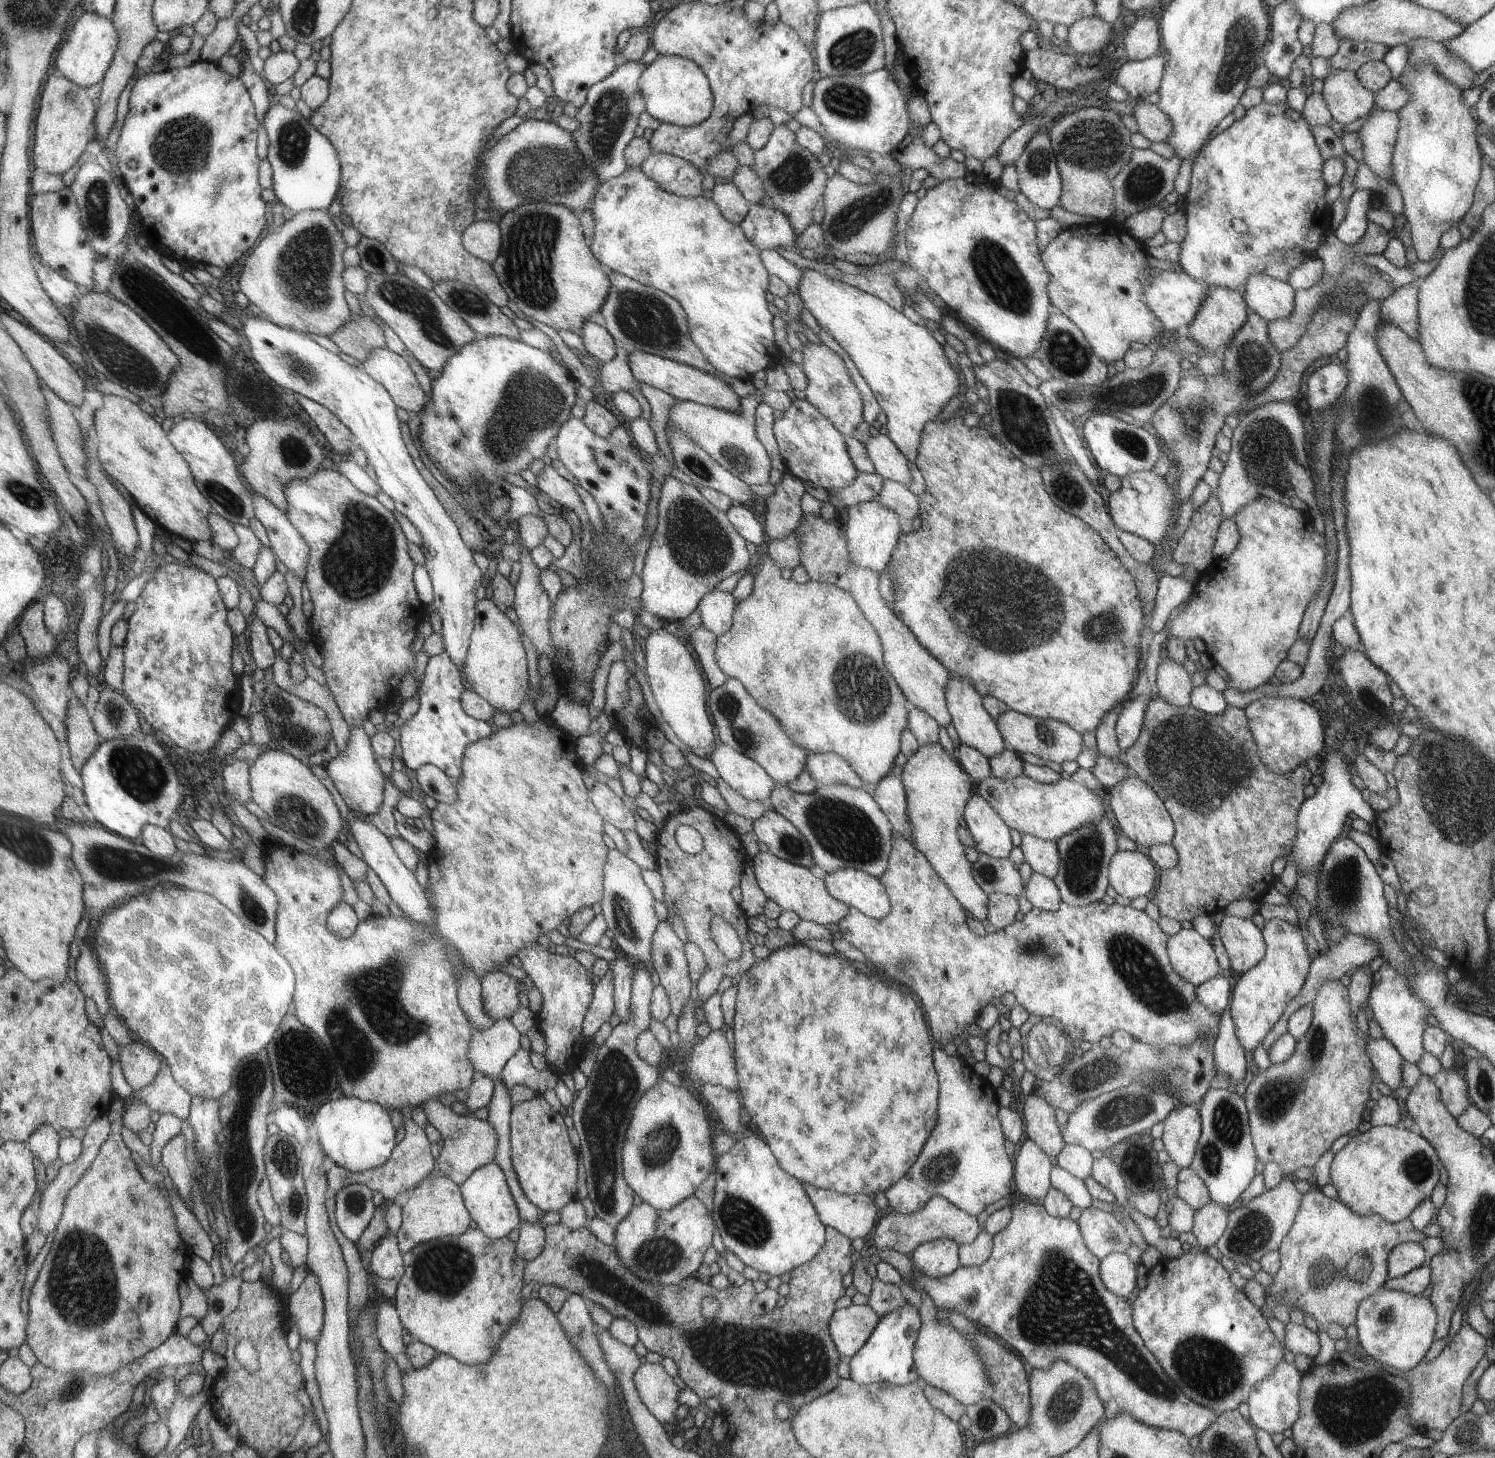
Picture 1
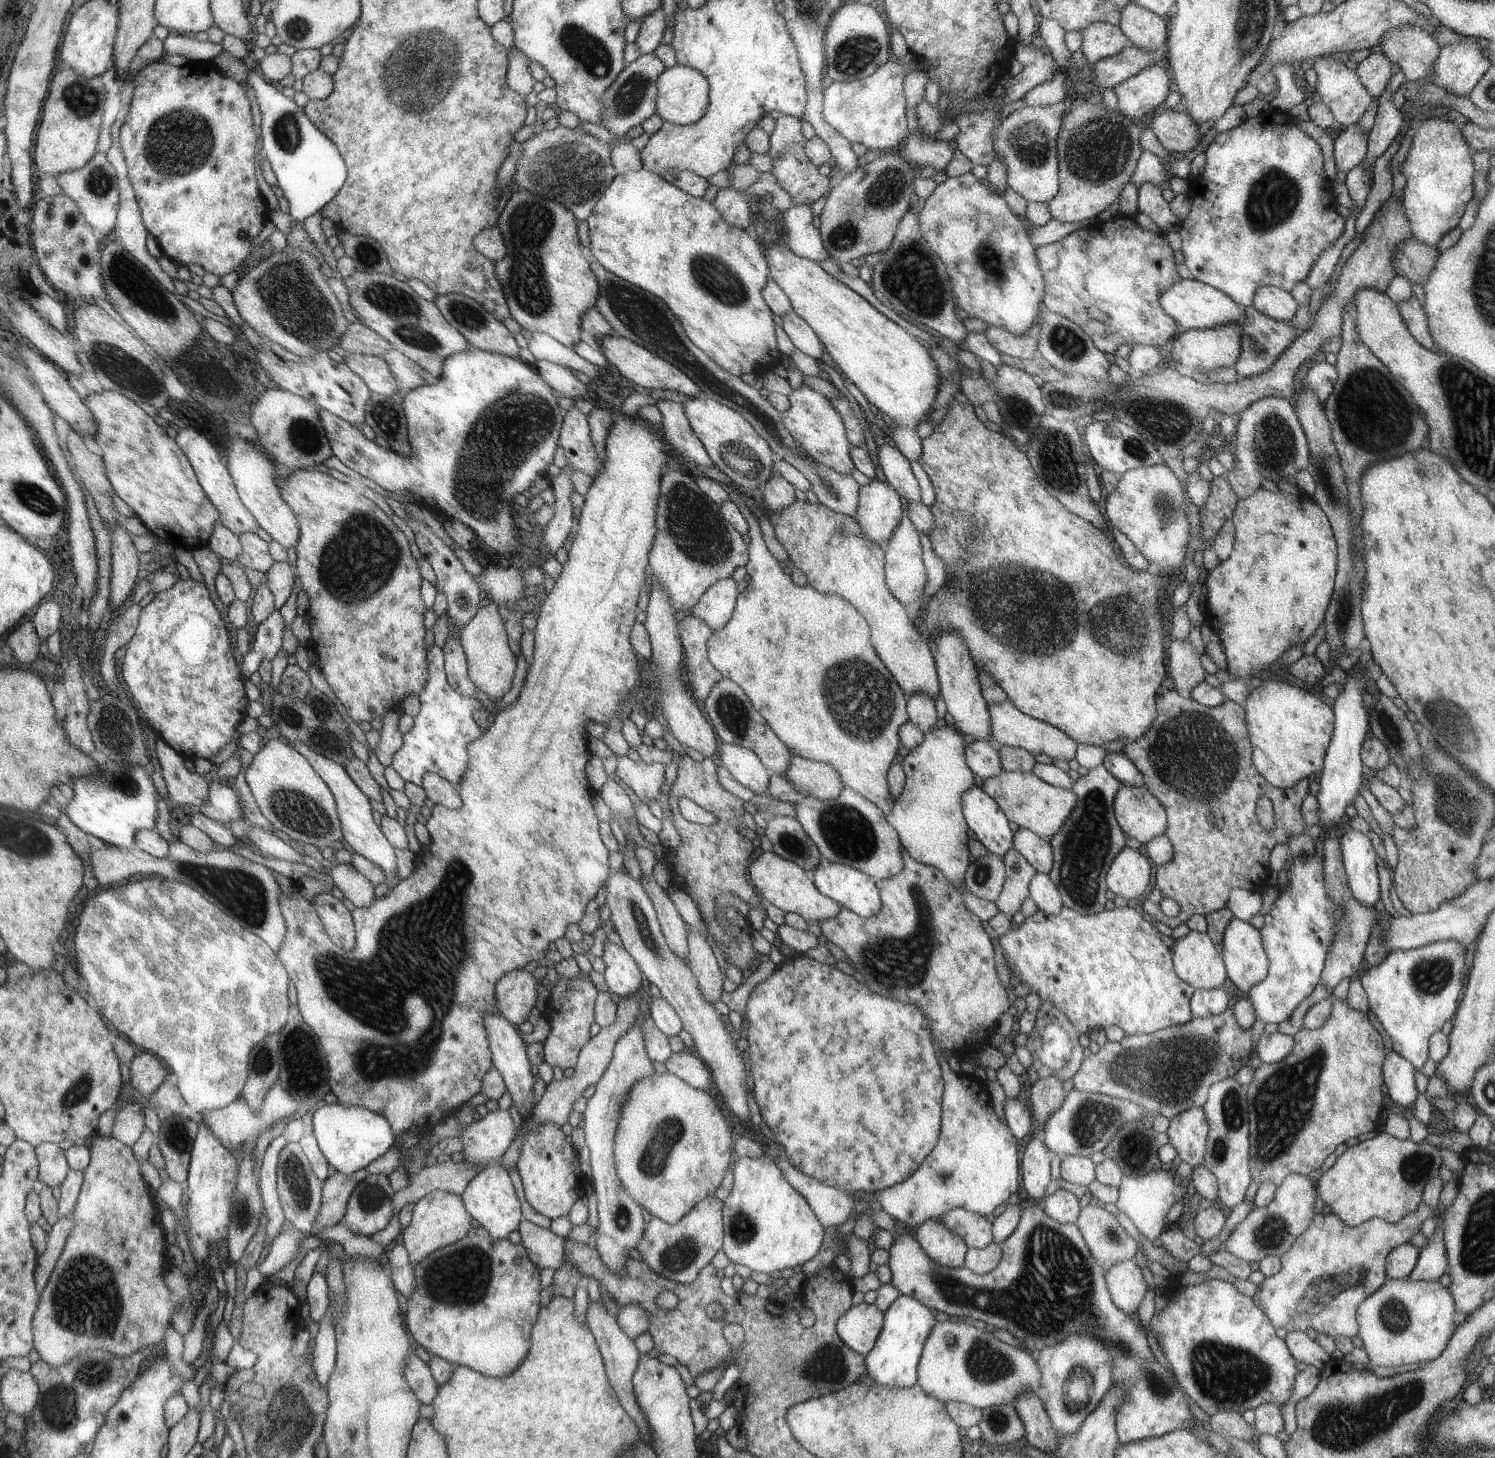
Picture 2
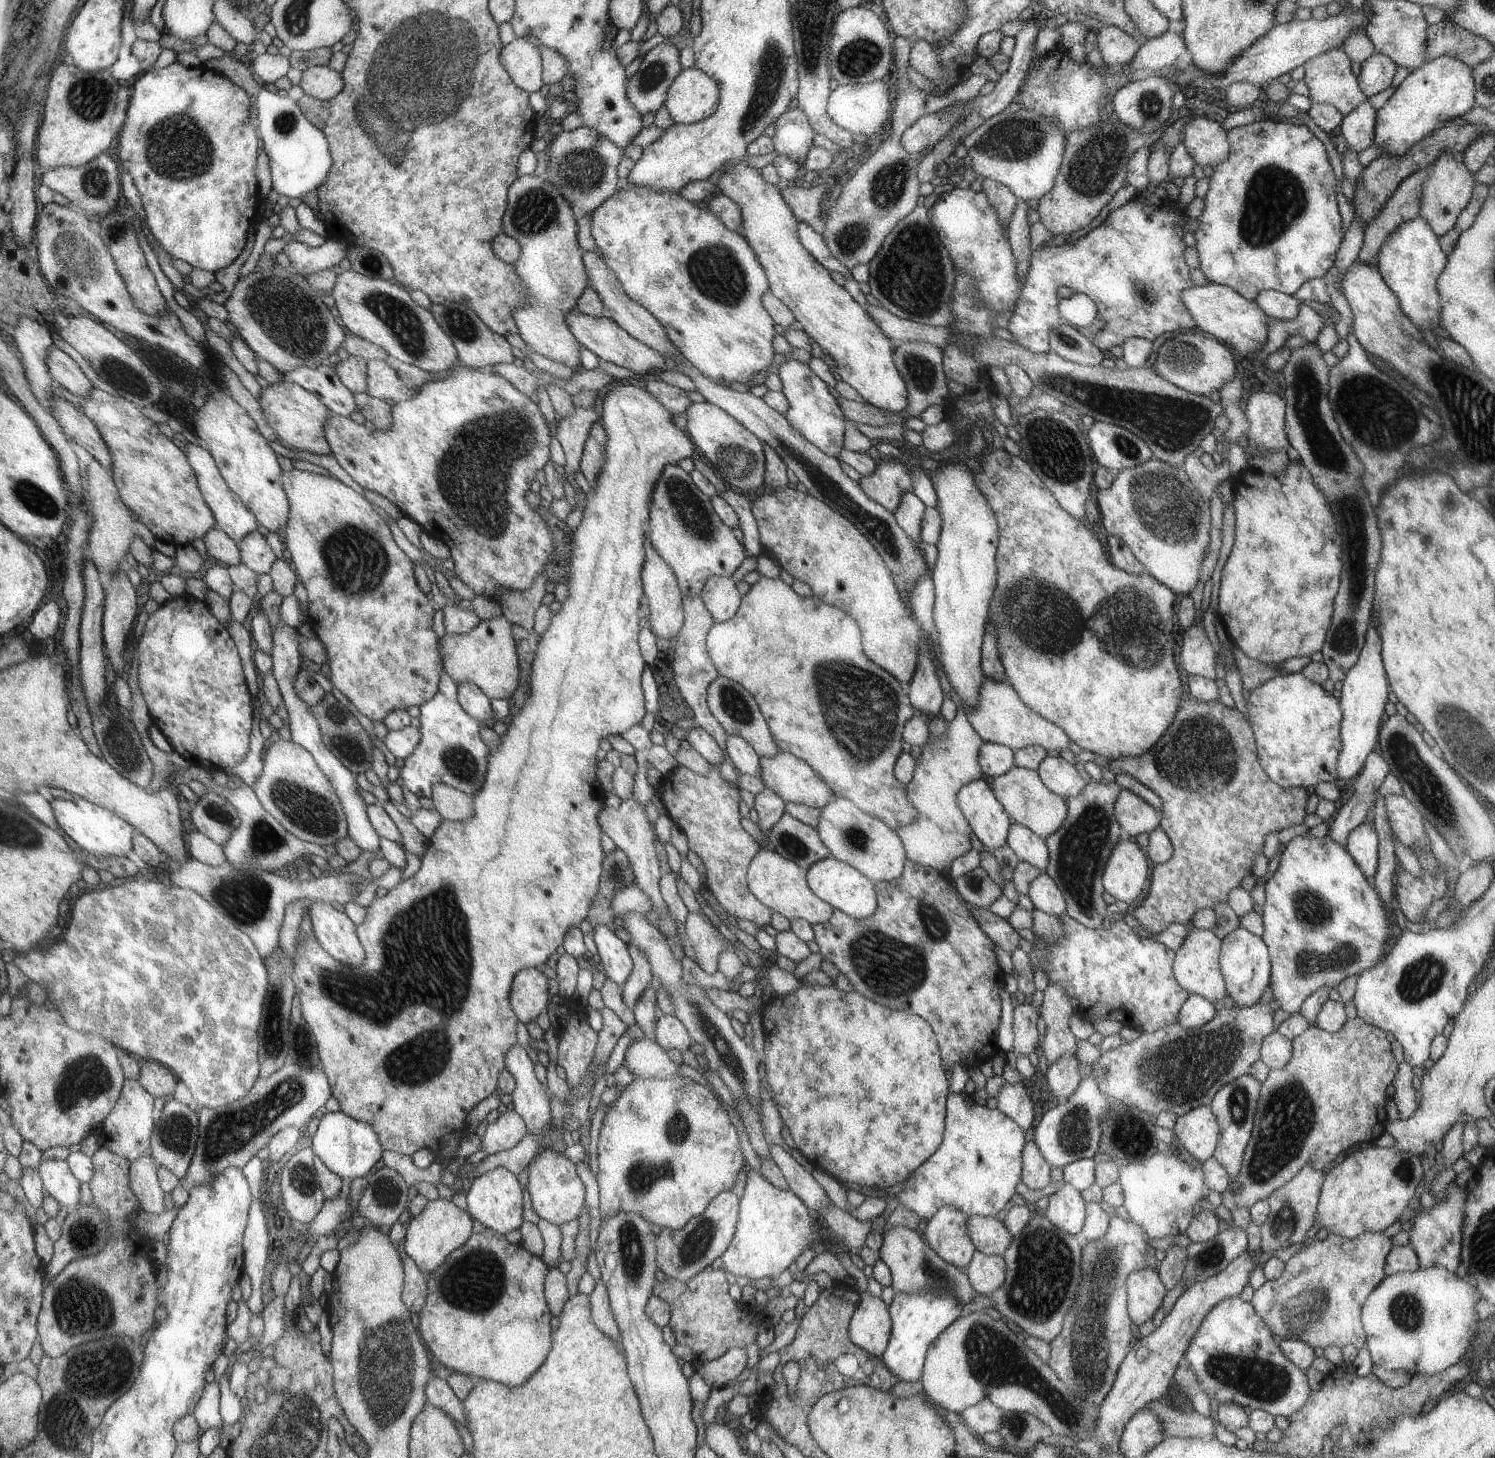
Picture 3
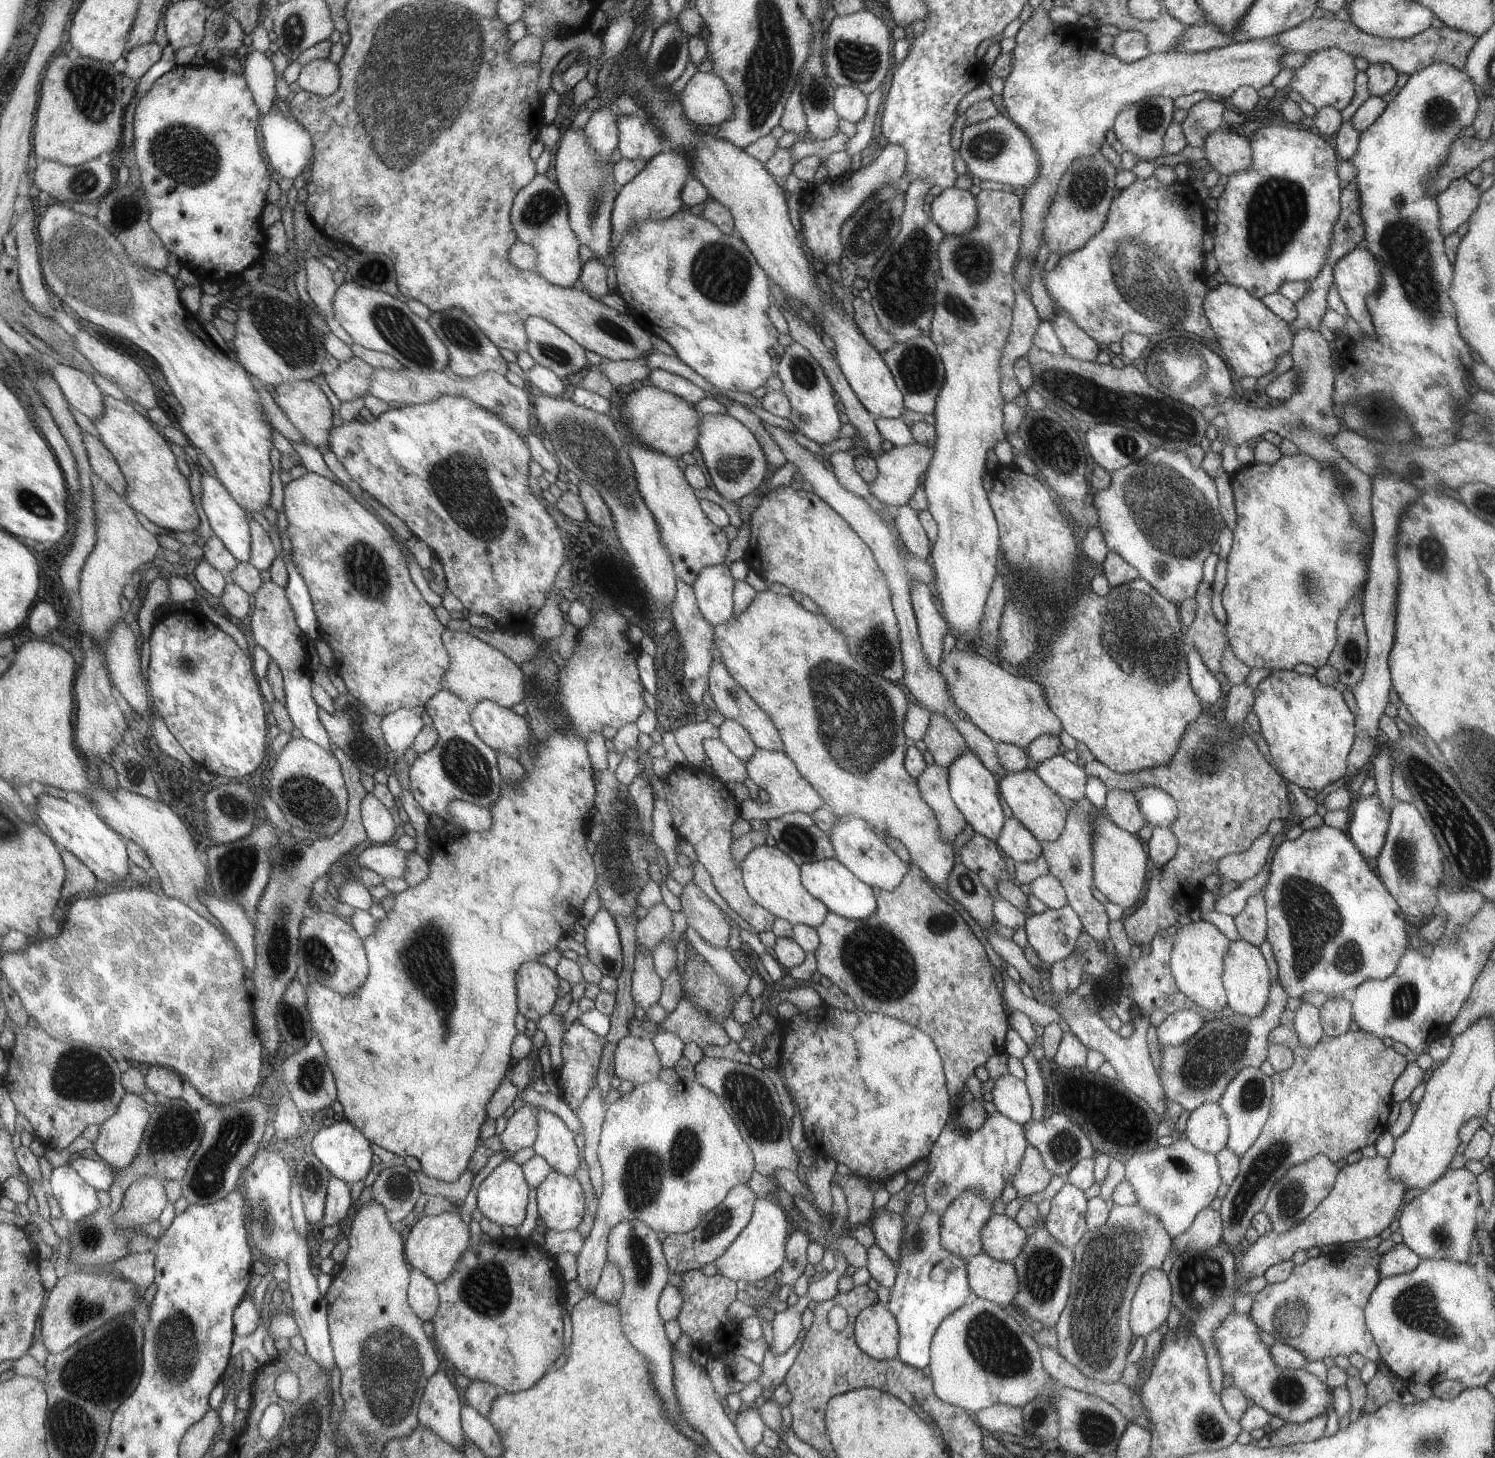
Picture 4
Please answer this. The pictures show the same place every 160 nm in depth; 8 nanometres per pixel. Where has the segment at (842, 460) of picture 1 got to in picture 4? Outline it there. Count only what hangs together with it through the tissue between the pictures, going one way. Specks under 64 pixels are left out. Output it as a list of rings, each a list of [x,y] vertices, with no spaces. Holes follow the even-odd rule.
[[[795,341],[791,342],[779,357],[776,376],[783,384],[781,391],[790,402],[788,420],[795,429],[793,434],[801,434],[807,440],[813,440],[818,446],[837,440],[842,425],[839,422],[835,398],[833,398],[833,386],[827,381],[826,374],[809,350]]]

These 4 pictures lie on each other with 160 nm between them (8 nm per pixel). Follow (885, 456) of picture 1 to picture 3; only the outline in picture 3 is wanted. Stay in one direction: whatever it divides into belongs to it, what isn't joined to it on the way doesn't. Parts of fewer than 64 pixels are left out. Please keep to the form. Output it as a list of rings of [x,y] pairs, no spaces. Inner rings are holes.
[[[907,490],[897,510],[893,512],[894,520],[901,526],[903,533],[915,542],[920,542],[922,516],[925,510],[926,507],[921,500],[913,494],[912,490]]]

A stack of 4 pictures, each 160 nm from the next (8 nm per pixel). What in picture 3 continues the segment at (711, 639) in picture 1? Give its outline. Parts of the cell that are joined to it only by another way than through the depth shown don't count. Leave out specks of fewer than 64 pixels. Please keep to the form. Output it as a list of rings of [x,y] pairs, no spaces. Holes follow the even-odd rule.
[[[685,596],[682,598],[682,610],[685,614],[685,622],[675,638],[675,650],[673,650],[672,657],[668,665],[671,668],[671,673],[675,680],[675,685],[679,689],[679,693],[683,700],[693,711],[693,722],[689,722],[689,726],[699,726],[705,732],[709,733],[711,737],[721,746],[726,742],[726,734],[721,728],[721,724],[716,722],[711,716],[706,704],[706,690],[707,686],[718,677],[715,666],[711,663],[707,648],[705,648],[705,636],[709,628],[712,626],[712,618],[709,612],[705,610],[706,606],[699,597],[689,598]]]

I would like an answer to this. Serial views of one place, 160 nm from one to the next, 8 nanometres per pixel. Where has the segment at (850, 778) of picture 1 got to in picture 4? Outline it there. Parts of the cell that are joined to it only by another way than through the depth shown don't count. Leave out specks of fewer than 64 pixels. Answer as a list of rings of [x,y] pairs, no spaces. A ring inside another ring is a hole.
[[[756,748],[753,756],[745,762],[746,776],[755,783],[755,786],[764,790],[769,796],[767,808],[773,812],[767,812],[763,816],[774,818],[782,816],[786,813],[801,812],[811,815],[818,811],[821,805],[824,806],[823,798],[819,796],[817,790],[810,785],[810,782],[797,772],[797,766],[793,766],[794,762],[787,758],[783,752],[767,751]]]

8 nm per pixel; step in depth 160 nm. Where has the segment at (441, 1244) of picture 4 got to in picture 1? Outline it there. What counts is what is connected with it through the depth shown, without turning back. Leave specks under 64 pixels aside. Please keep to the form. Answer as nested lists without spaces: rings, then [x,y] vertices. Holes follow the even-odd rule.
[[[440,1171],[430,1175],[419,1186],[413,1190],[413,1194],[409,1198],[407,1204],[403,1207],[403,1225],[396,1233],[398,1236],[400,1249],[405,1254],[419,1247],[423,1242],[430,1242],[444,1237],[457,1237],[462,1236],[471,1226],[471,1214],[466,1206],[462,1186],[456,1184],[450,1177],[442,1174]]]

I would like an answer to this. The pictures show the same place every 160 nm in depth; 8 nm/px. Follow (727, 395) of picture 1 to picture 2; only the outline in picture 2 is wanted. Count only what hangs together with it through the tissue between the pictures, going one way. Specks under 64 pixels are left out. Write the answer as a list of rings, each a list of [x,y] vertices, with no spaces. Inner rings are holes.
[[[616,334],[605,336],[601,340],[601,346],[598,347],[598,350],[605,356],[610,365],[617,368],[623,377],[626,377],[627,380],[640,388],[672,390],[688,395],[689,398],[693,399],[702,397],[702,390],[681,369],[675,368],[670,362],[662,360],[661,357],[651,353],[647,348],[643,348],[642,345],[635,344],[635,342],[627,340],[627,338],[621,338]]]

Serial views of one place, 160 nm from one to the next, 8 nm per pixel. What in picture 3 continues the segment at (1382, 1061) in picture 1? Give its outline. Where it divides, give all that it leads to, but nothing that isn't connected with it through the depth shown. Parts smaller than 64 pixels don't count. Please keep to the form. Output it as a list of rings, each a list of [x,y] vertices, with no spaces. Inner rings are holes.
[[[1404,1061],[1398,1064],[1398,1071],[1395,1072],[1393,1086],[1393,1103],[1397,1107],[1400,1120],[1409,1119],[1418,1109],[1419,1097],[1414,1090],[1411,1080],[1413,1078],[1412,1067]]]

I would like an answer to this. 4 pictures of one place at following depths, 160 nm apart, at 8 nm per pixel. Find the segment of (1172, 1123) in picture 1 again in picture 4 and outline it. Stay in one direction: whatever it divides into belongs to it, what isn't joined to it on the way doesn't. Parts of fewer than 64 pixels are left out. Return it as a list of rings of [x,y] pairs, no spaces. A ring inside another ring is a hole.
[[[1217,1102],[1201,1104],[1191,1111],[1181,1136],[1187,1138],[1197,1150],[1216,1154],[1226,1147],[1229,1122]]]

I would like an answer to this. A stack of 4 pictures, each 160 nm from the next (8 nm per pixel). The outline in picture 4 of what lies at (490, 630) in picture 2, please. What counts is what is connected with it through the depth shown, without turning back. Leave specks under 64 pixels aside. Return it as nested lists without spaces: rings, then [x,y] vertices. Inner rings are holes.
[[[446,630],[443,642],[450,653],[450,668],[445,676],[446,688],[453,690],[461,700],[475,706],[481,700],[493,700],[506,708],[514,708],[525,701],[526,677],[522,665],[518,664],[507,652],[495,648],[493,644],[480,640],[467,632]]]

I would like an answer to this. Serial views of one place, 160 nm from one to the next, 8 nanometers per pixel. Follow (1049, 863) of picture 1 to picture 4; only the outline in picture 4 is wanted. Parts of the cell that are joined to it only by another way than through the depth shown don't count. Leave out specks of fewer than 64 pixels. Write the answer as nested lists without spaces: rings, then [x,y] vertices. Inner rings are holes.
[[[1007,818],[1006,826],[996,840],[999,848],[1014,862],[1033,862],[1042,854],[1042,844],[1021,821]]]

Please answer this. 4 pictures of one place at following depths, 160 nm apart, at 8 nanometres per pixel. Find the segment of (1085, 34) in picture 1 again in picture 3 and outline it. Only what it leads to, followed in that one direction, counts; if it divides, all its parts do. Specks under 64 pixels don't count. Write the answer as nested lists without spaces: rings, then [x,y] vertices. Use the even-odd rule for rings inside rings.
[[[1112,25],[1099,28],[1095,34],[1097,49],[1107,67],[1113,68],[1130,64],[1141,44],[1140,39]]]

